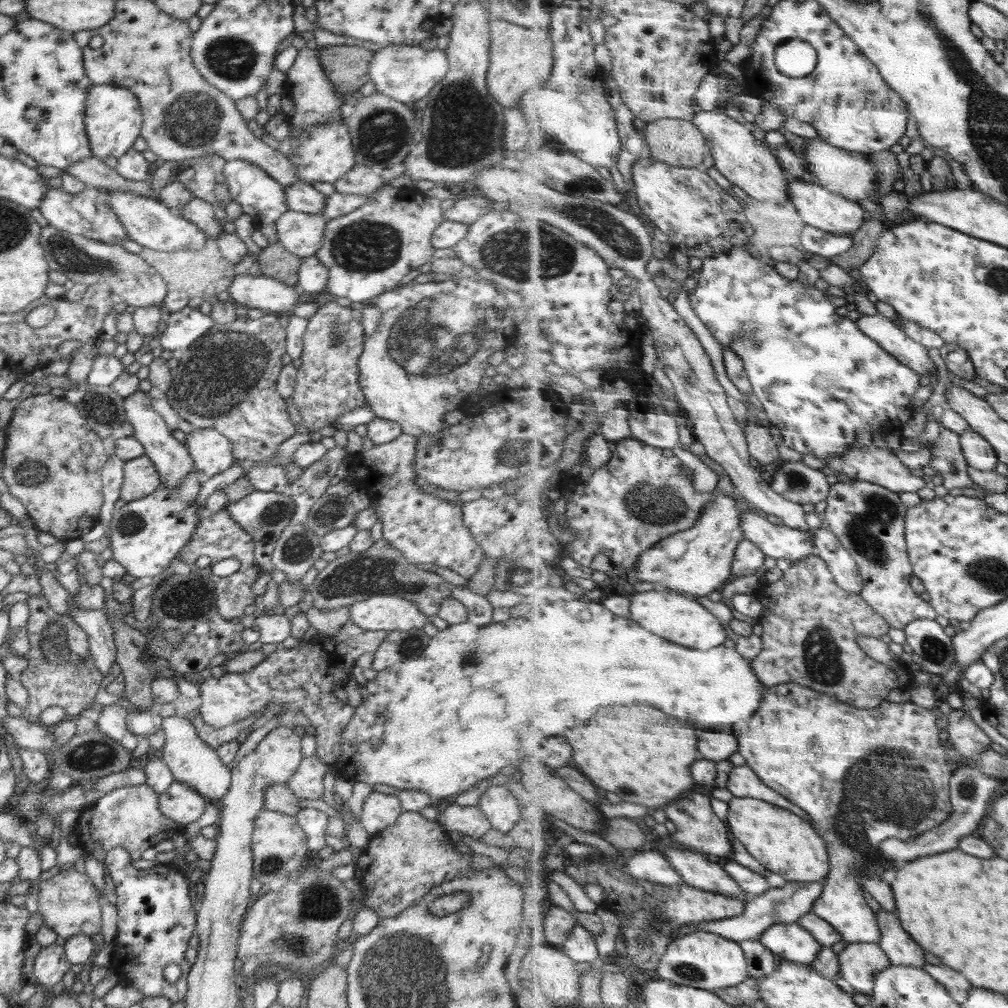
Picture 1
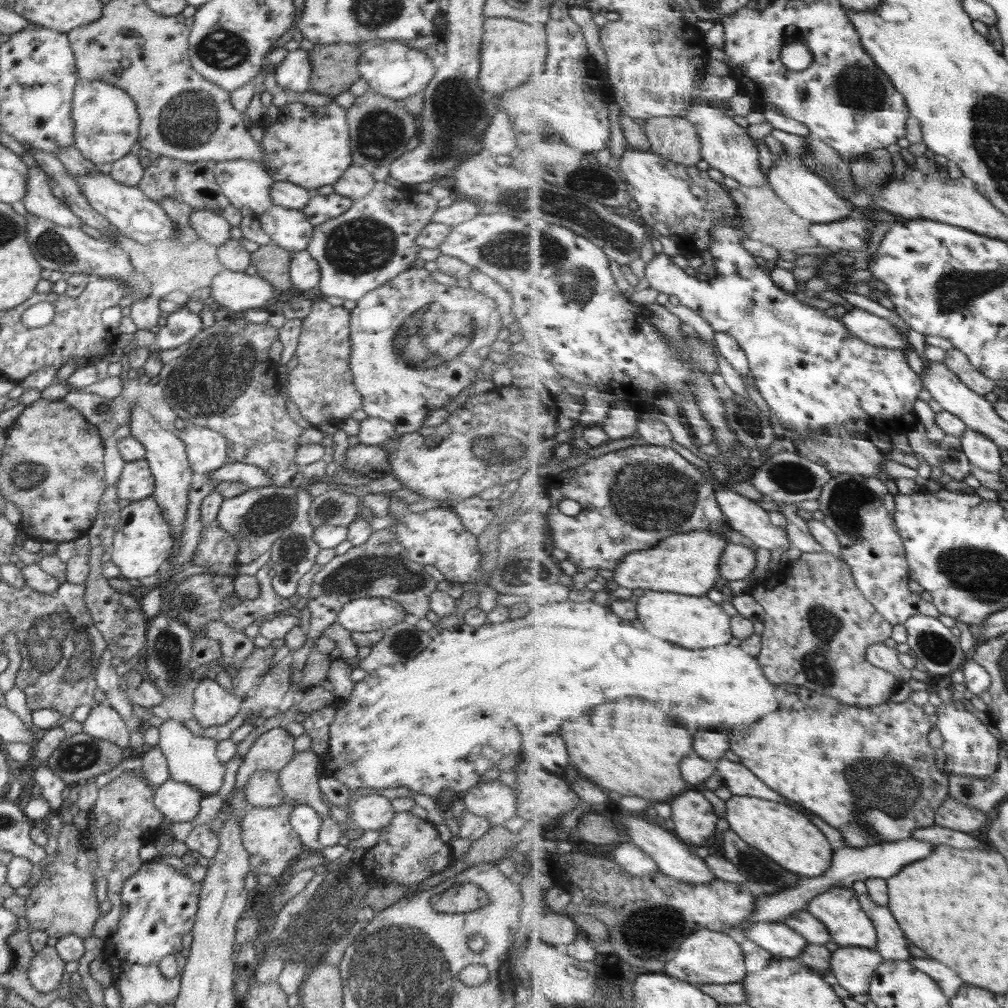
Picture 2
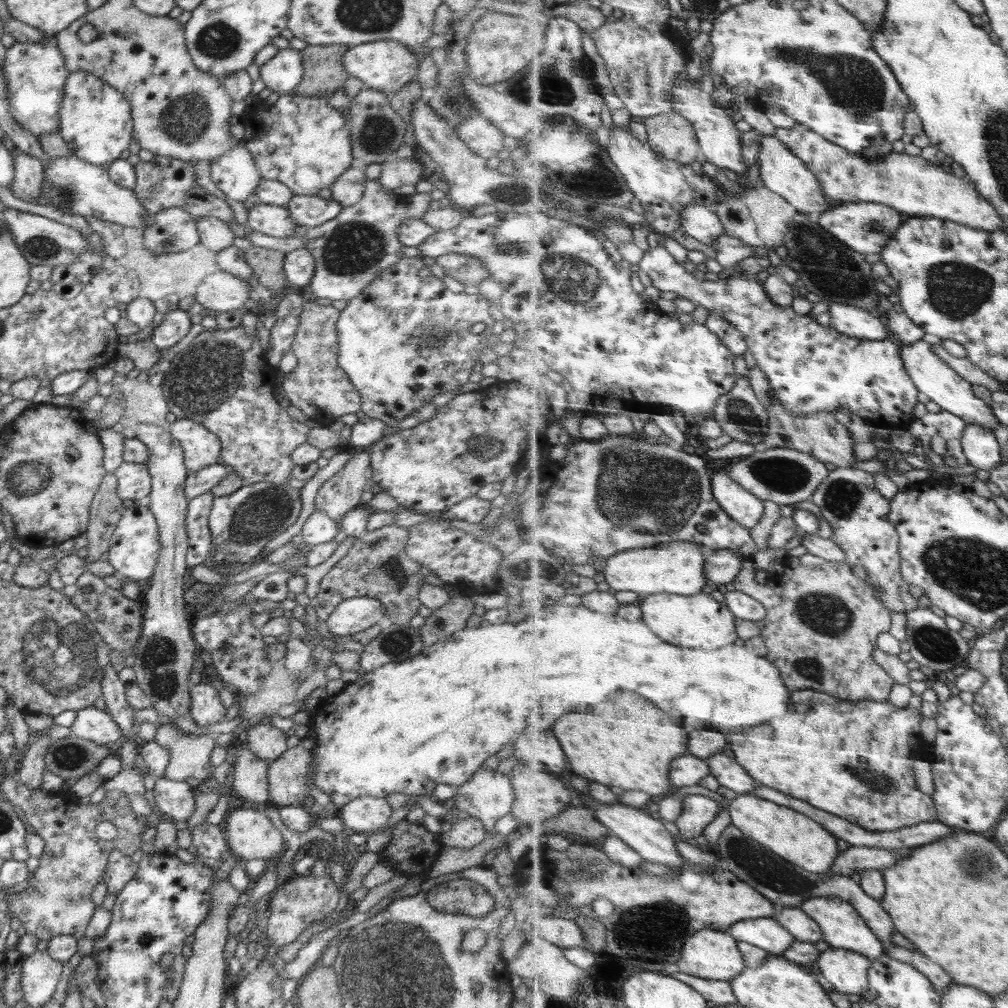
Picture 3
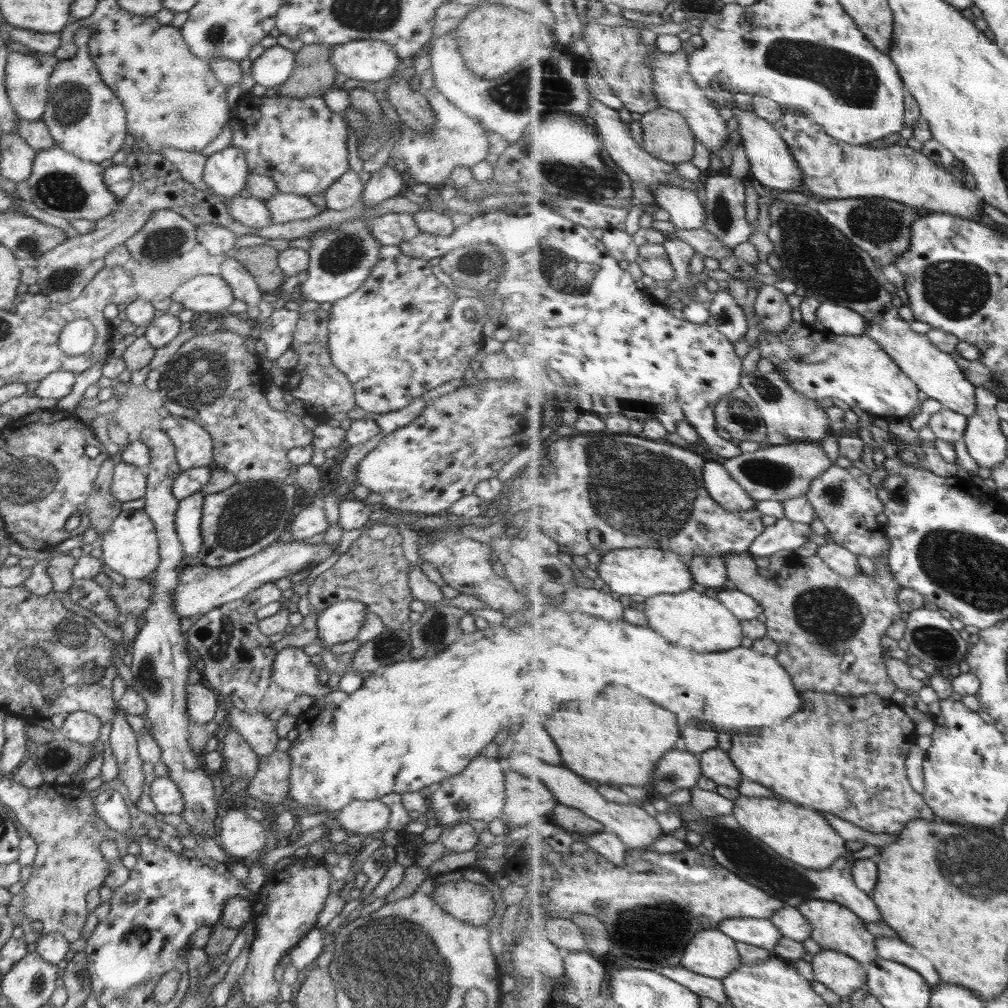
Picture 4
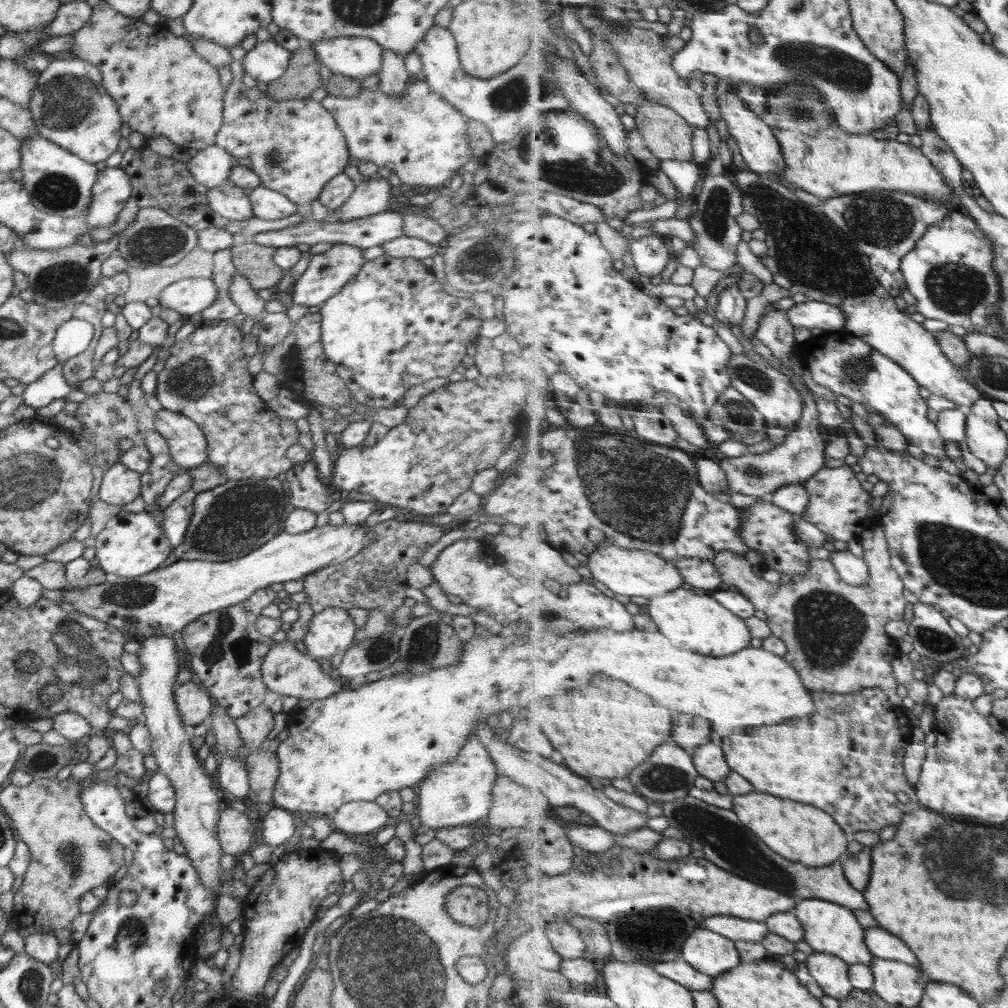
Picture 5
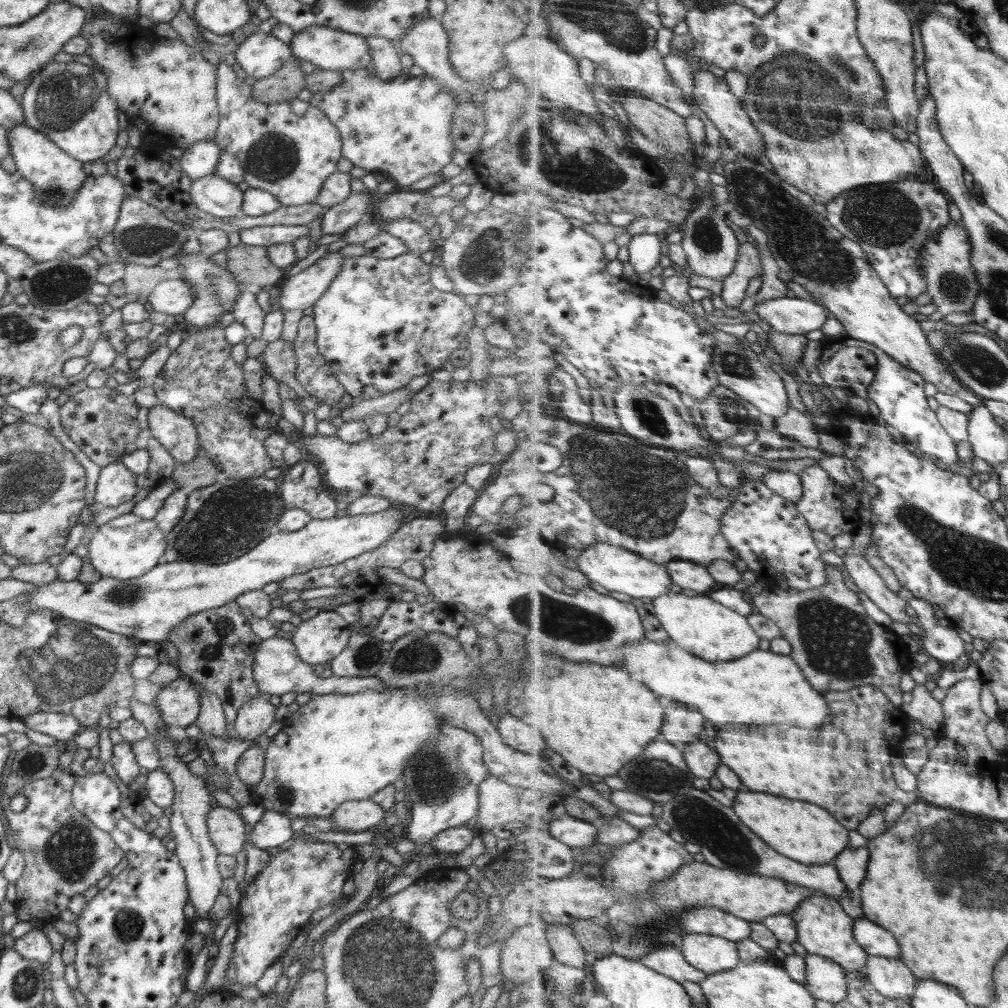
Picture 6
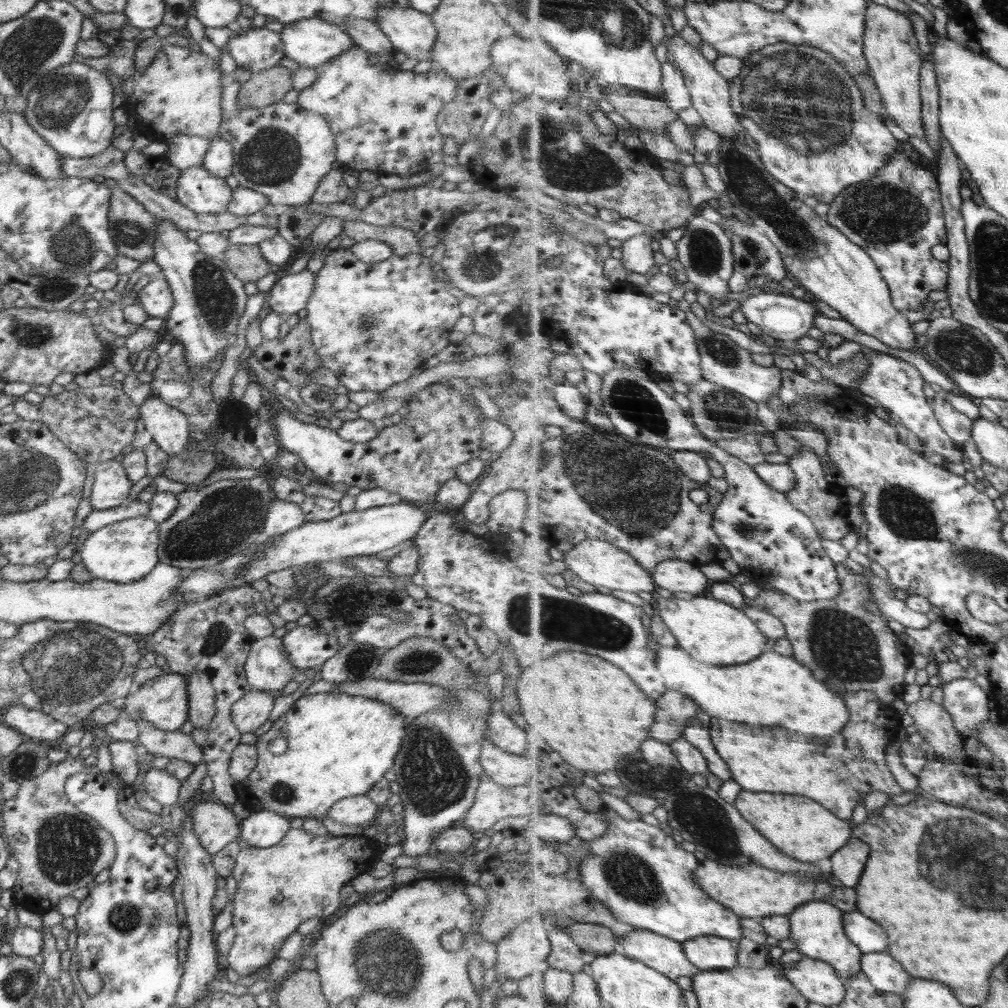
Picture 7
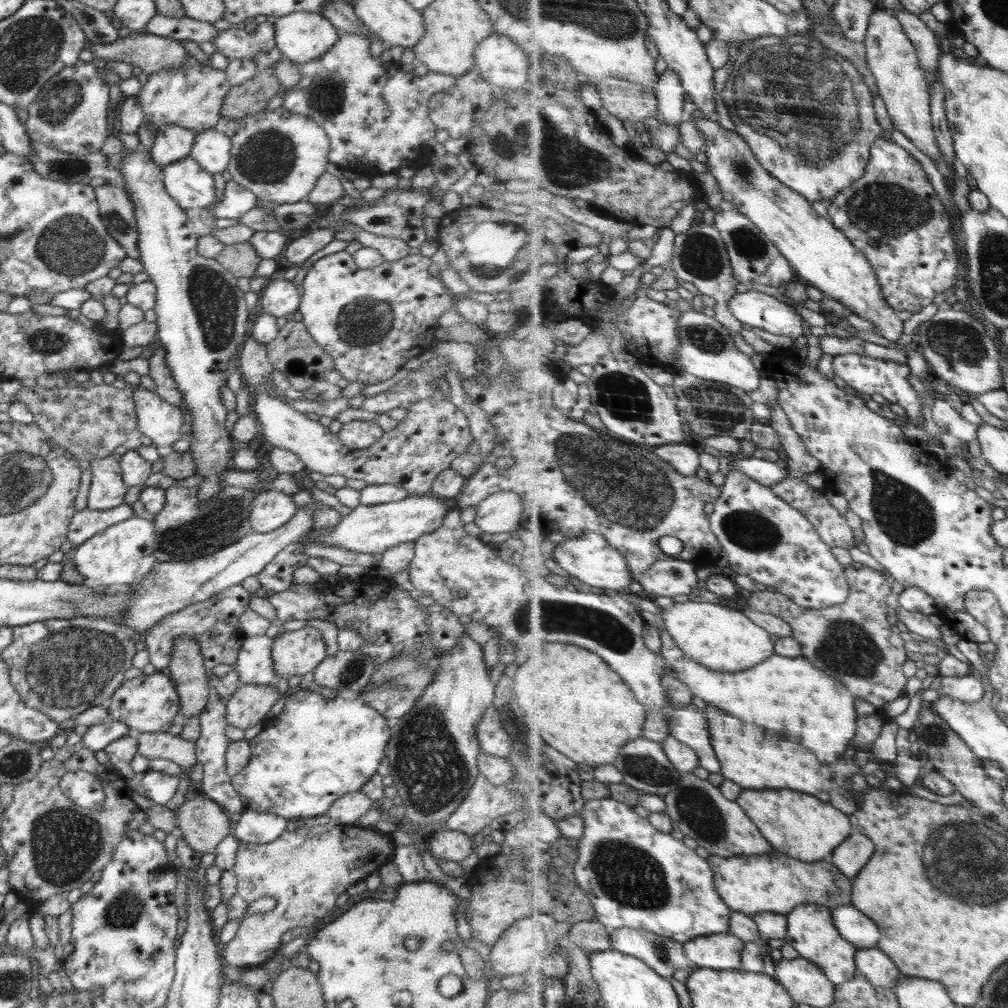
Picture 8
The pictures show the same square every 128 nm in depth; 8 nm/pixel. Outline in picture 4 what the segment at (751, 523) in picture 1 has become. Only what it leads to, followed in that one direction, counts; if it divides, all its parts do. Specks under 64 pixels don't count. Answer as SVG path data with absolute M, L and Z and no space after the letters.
M707 461L705 481L713 498L728 510L741 512L756 509L756 499L728 472L724 464Z

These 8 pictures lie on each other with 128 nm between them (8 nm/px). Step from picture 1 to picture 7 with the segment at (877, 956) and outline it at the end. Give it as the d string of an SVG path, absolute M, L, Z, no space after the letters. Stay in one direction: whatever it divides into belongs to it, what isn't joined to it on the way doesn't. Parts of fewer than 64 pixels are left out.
M805 957L796 966L783 969L803 996L811 1002L831 1007L840 1004L847 997L846 980L839 976L830 962Z

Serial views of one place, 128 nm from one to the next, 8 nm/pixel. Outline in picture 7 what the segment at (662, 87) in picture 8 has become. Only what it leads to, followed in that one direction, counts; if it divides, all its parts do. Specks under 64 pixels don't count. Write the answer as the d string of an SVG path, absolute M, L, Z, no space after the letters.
M670 61L663 63L663 87L666 91L665 101L674 112L681 113L695 106L685 74Z

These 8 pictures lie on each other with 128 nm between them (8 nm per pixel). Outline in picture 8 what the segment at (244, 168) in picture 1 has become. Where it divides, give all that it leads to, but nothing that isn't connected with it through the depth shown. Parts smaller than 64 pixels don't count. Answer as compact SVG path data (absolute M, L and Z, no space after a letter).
M162 125L157 131L154 146L149 150L153 162L164 168L172 162L190 158L196 138L194 132L178 125Z

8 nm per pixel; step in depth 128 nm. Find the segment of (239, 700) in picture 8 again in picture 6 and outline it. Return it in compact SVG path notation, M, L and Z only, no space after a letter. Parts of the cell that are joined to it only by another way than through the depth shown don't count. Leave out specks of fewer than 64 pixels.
M261 696L245 702L235 718L236 737L252 741L257 736L264 735L275 721L276 707Z

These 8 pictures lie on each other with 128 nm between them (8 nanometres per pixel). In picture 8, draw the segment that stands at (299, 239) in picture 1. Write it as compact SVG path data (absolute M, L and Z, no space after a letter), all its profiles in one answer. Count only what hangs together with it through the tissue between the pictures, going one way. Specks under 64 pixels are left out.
M191 157L163 168L166 193L180 208L196 213L215 202L216 190L212 175L204 171Z

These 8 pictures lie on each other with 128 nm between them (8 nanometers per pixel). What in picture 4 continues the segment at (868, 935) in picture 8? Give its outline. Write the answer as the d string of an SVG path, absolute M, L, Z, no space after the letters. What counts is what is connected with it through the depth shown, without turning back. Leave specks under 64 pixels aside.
M877 937L877 949L880 957L902 962L923 974L934 988L943 983L940 974L936 972L936 966L908 942L900 938Z

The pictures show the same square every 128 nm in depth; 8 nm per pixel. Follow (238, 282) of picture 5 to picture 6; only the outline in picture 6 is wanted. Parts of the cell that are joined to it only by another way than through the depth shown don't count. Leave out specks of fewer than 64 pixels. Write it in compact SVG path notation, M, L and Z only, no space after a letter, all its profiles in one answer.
M241 291L231 313L234 315L235 322L245 326L248 334L252 334L252 338L255 340L261 338L265 312L256 302L255 294Z

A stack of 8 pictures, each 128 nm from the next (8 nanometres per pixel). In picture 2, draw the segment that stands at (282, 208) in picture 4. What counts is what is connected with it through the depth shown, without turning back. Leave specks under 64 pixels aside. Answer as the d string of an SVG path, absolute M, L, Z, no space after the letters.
M335 193L329 196L314 194L310 198L310 202L306 204L306 208L302 208L301 212L306 215L306 219L310 224L321 225L332 218L337 218L344 214L352 204L353 201L351 199Z

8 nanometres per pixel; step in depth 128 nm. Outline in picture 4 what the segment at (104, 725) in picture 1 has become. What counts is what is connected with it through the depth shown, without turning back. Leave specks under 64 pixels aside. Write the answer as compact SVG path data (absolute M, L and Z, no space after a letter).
M82 710L65 715L65 721L59 728L61 737L82 745L99 746L103 724L94 713Z

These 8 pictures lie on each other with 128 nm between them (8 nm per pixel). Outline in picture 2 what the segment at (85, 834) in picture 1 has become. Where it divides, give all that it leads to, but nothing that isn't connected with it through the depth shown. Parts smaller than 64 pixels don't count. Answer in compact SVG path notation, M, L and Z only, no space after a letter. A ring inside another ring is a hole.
M123 772L120 776L112 777L111 781L99 788L99 793L92 808L94 822L96 822L96 849L97 864L108 883L108 901L111 903L111 911L96 919L91 935L105 939L116 930L121 913L121 890L124 883L141 866L142 861L138 857L138 850L148 842L166 834L168 823L163 814L153 803L154 787L146 780L132 776L130 772ZM107 824L116 826L116 833L105 837L101 829Z

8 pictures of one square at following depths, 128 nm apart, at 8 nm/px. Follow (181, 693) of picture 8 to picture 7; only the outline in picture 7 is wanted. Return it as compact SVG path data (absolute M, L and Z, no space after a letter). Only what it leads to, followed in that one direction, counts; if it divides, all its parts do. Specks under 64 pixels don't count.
M206 672L185 676L188 683L188 720L194 727L207 730L214 718L216 694Z

